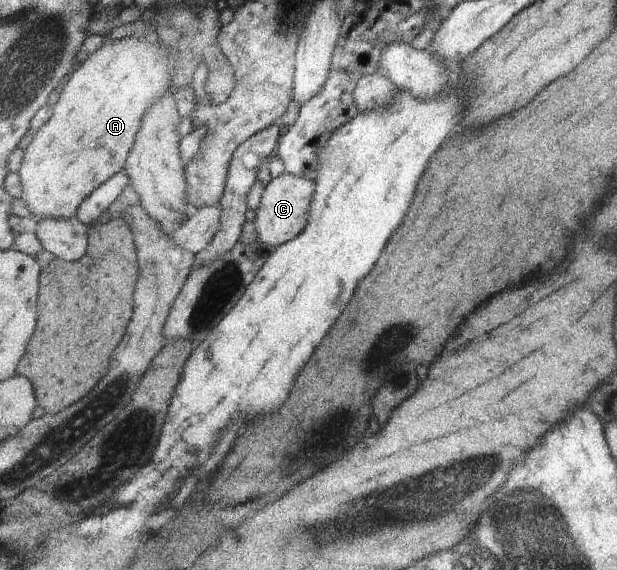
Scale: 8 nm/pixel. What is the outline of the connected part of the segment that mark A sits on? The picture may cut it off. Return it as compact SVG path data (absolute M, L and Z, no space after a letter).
M111 35L104 40L107 42L97 52L69 74L53 118L24 150L17 173L23 186L23 203L36 218L75 218L87 196L126 168L145 111L169 89L173 70L165 63L169 57L161 49L162 40L143 36L113 42Z

